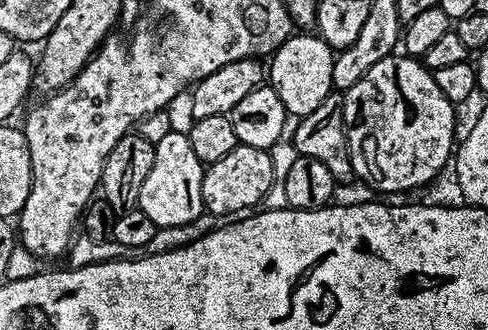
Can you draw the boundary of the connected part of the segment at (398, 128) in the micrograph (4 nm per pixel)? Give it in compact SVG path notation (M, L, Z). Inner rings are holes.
M392 54L381 62L377 62L377 66L373 66L373 70L369 70L369 74L365 74L365 78L361 78L361 82L346 89L343 96L343 125L347 128L347 149L351 155L356 177L360 181L363 179L369 187L376 188L379 192L407 192L410 188L419 188L422 184L429 183L446 164L448 167L449 161L452 159L453 149L457 144L455 112L457 112L456 105L451 104L449 98L445 98L445 94L441 94L441 89L438 88L431 69L426 68L418 59L406 54Z

